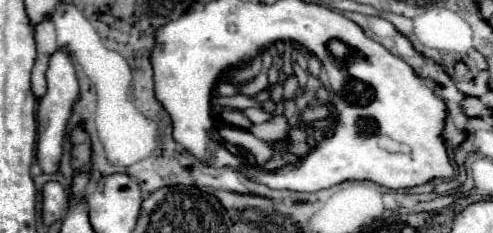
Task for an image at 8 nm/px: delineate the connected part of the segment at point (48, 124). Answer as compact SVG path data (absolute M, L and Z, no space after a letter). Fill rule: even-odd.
M56 50L50 56L50 66L46 70L46 84L48 84L46 94L40 98L38 104L38 164L42 172L56 172L62 154L62 140L66 136L66 122L70 118L70 108L78 98L74 64L64 50Z

